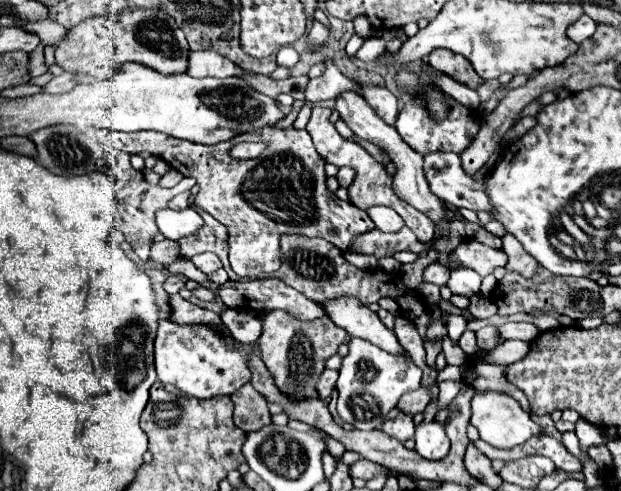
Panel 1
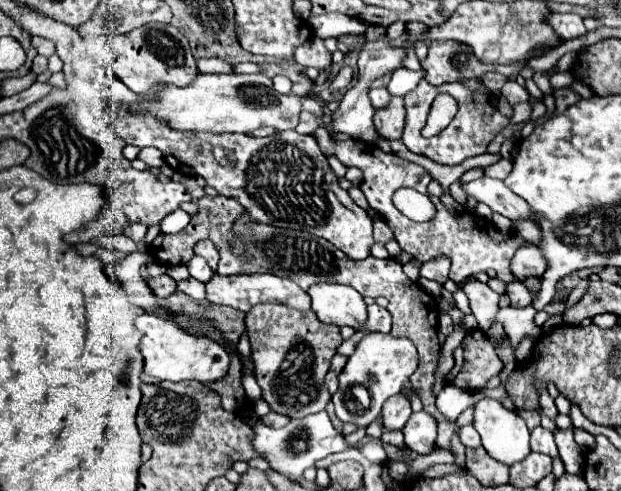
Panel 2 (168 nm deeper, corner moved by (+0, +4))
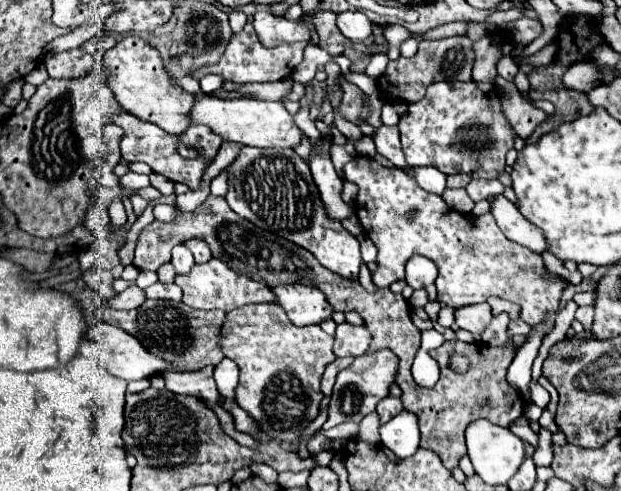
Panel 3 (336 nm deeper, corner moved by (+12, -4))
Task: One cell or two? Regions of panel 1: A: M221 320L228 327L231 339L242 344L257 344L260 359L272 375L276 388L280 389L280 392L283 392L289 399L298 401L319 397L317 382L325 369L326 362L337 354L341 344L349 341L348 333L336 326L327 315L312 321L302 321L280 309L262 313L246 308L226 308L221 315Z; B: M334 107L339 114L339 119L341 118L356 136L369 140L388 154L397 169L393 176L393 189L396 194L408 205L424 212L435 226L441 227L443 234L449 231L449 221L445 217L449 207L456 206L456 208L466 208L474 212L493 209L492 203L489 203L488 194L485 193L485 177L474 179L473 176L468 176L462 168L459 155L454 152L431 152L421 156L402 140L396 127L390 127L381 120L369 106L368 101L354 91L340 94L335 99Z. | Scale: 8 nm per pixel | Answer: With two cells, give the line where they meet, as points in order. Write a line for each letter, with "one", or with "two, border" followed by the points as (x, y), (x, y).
A: two, border (263, 313), (261, 316), (261, 331), (255, 343)
B: two, border (423, 156), (422, 171), (428, 187), (448, 207)

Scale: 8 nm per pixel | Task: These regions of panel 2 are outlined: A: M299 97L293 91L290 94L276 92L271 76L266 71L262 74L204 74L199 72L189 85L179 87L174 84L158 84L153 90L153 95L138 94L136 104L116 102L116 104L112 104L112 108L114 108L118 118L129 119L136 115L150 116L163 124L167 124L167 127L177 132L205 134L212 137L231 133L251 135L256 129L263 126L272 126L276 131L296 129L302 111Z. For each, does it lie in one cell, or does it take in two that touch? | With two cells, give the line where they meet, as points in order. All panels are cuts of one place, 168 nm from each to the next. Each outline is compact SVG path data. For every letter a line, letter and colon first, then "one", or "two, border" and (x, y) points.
A: one

